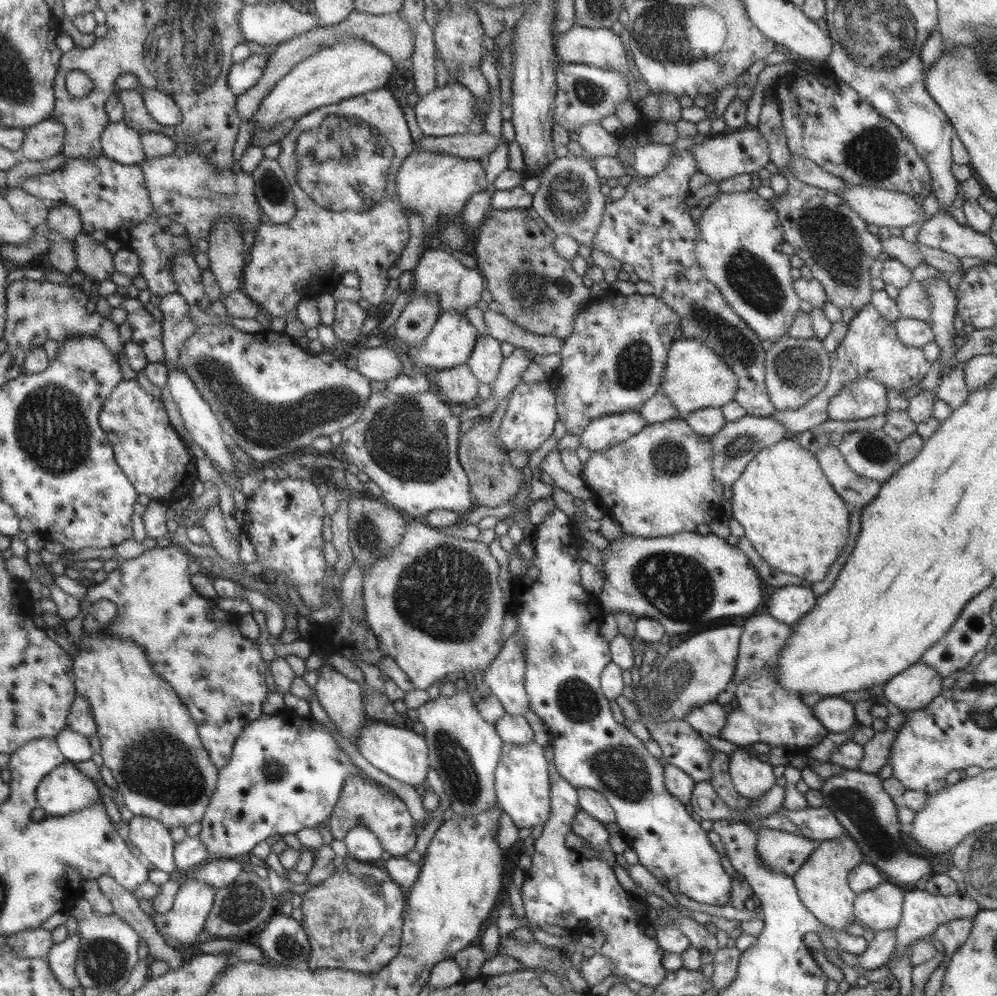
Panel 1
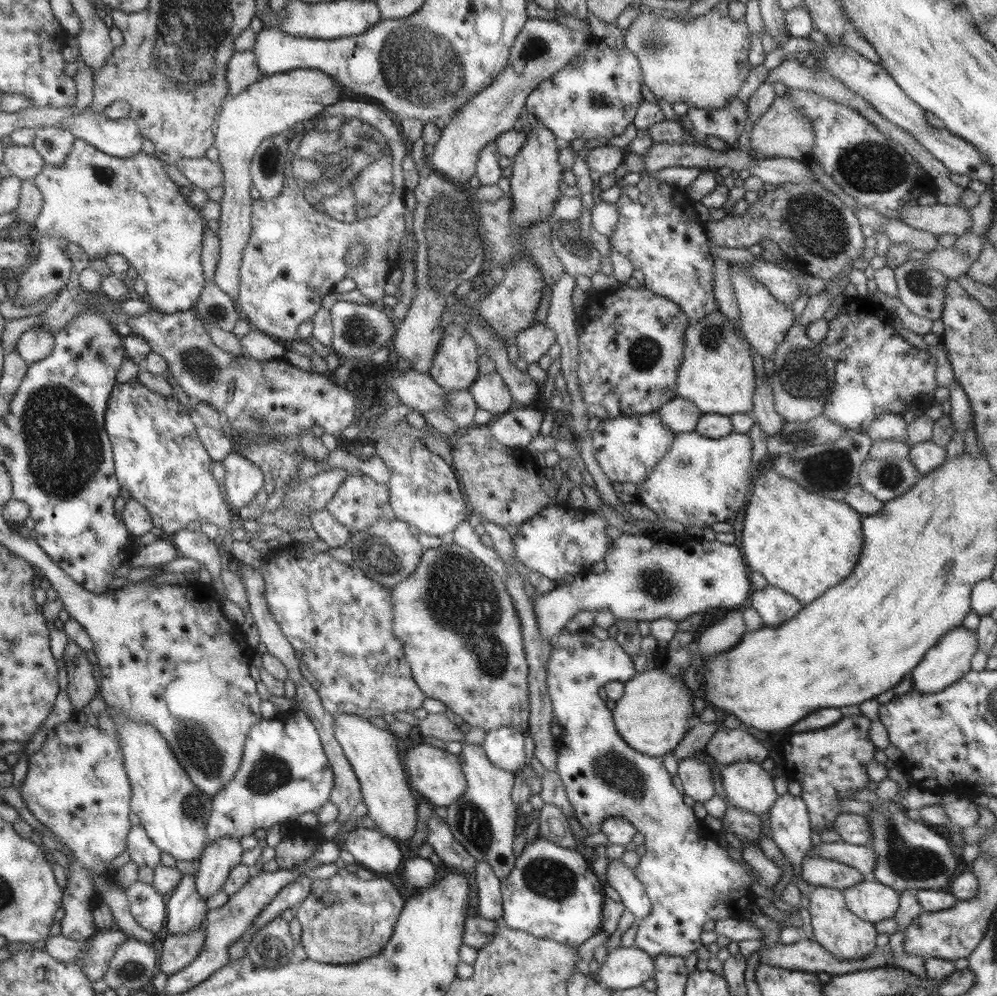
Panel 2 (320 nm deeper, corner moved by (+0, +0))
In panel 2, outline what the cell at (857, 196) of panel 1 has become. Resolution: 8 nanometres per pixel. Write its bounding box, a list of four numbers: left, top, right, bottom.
[898,203,970,239]

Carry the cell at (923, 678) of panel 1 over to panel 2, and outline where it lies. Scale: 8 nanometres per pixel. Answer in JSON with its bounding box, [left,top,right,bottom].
[909,624,977,693]

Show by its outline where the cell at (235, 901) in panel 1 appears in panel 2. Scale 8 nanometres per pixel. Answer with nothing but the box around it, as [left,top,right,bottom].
[157,926,205,977]

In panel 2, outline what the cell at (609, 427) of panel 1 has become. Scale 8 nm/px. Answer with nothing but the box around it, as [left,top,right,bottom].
[591,412,674,485]

